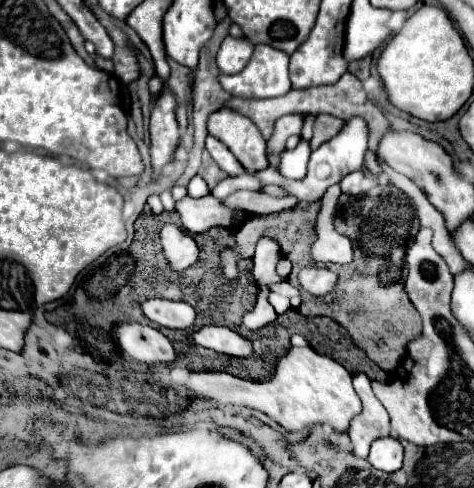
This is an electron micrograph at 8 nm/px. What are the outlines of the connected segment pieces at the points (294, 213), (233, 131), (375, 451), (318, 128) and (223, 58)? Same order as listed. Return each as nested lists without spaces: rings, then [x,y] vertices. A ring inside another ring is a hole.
[[[320,201],[312,203],[306,211],[304,209],[286,209],[280,213],[272,213],[272,215],[252,215],[252,219],[246,219],[242,223],[242,227],[236,233],[236,245],[242,253],[242,257],[250,259],[252,257],[252,249],[256,247],[256,241],[262,237],[270,237],[280,245],[280,253],[292,261],[292,269],[298,271],[298,265],[320,265],[312,259],[310,255],[310,247],[316,241],[316,217],[320,211]]]
[[[222,108],[208,117],[206,127],[208,133],[220,139],[248,171],[260,171],[268,165],[260,163],[260,159],[266,157],[266,139],[252,119]]]
[[[380,437],[372,443],[368,461],[380,471],[398,471],[402,467],[402,445],[396,437]]]
[[[316,115],[314,117],[314,137],[310,141],[310,149],[316,149],[324,141],[332,139],[334,135],[338,135],[342,127],[344,127],[342,119],[336,119],[332,115]]]
[[[228,35],[222,41],[220,53],[216,55],[216,65],[224,75],[236,75],[246,67],[250,55],[252,55],[252,43]]]

